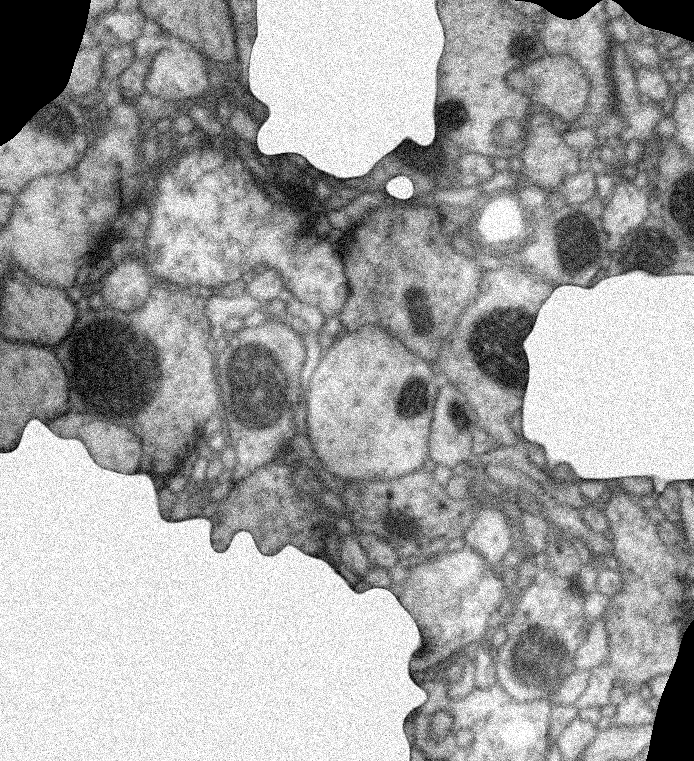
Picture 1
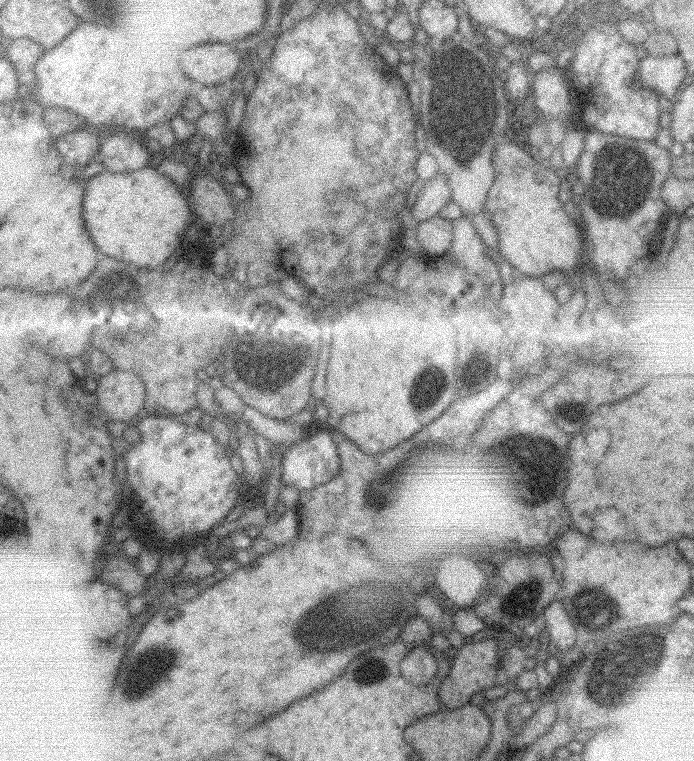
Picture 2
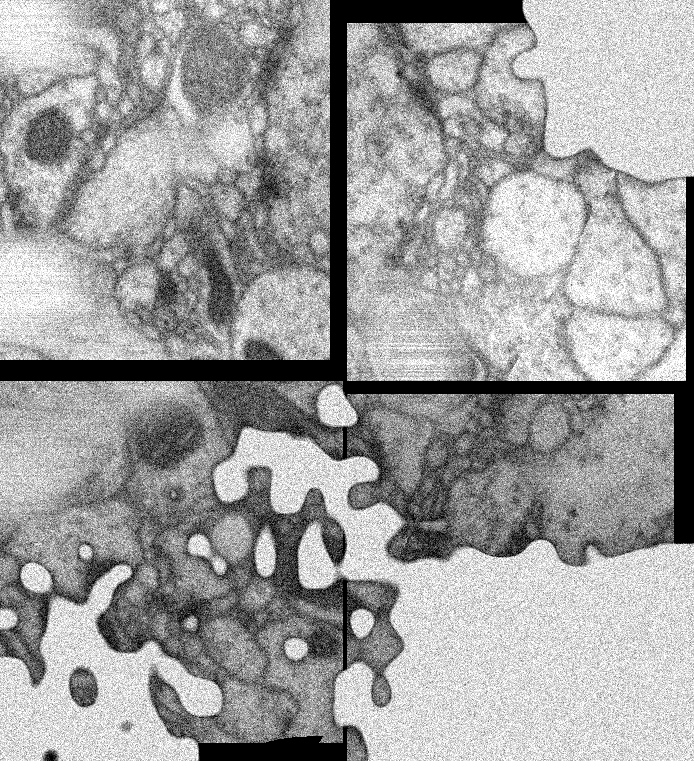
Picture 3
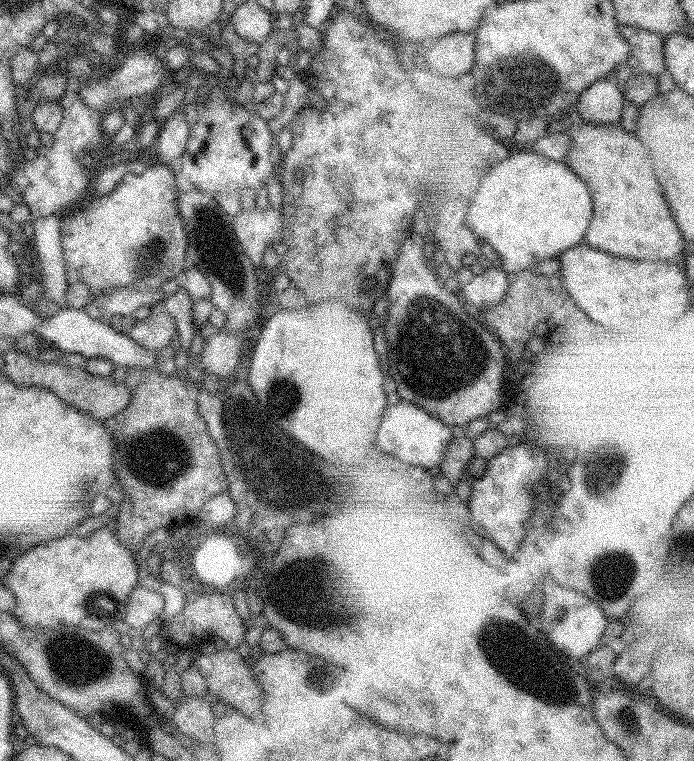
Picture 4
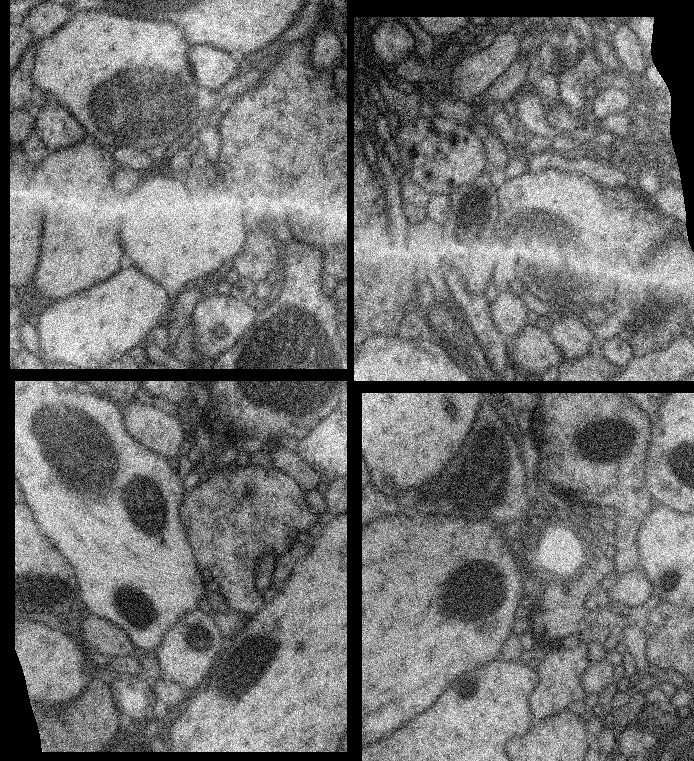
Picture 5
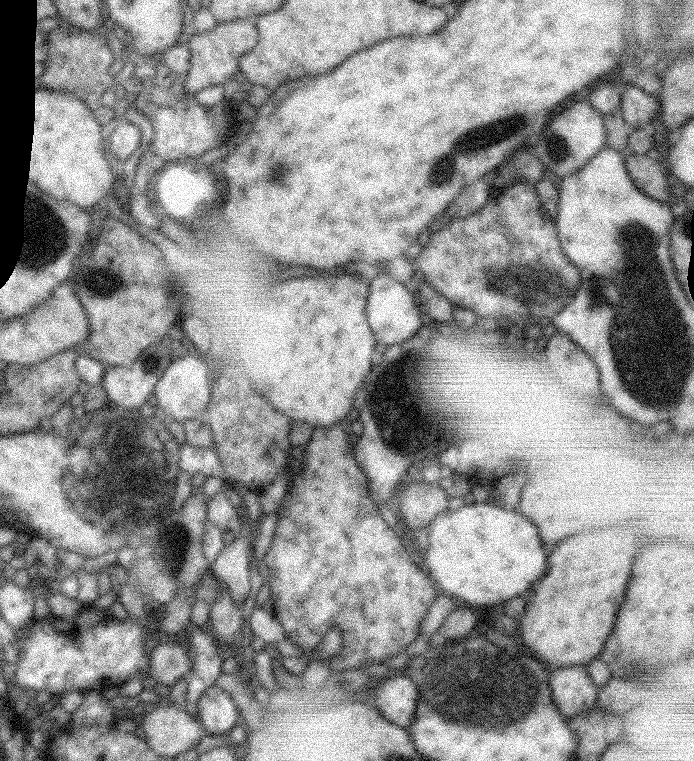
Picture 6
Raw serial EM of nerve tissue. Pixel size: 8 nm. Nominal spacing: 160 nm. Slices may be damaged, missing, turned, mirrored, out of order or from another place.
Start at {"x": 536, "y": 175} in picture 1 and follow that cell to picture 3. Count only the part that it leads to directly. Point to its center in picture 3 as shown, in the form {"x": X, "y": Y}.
{"x": 228, "y": 643}

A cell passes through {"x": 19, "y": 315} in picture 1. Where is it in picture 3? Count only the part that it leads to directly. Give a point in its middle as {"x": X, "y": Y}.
{"x": 610, "y": 349}

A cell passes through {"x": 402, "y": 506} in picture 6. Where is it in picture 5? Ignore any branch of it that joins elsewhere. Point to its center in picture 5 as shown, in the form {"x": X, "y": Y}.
{"x": 258, "y": 260}

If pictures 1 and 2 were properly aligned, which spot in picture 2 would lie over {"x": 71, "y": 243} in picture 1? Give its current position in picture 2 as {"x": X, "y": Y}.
{"x": 51, "y": 410}

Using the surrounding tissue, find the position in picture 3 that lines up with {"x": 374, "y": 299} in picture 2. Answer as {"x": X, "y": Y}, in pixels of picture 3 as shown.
{"x": 299, "y": 261}

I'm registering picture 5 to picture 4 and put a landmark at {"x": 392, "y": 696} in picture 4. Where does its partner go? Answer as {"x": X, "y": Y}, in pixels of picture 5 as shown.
{"x": 368, "y": 708}

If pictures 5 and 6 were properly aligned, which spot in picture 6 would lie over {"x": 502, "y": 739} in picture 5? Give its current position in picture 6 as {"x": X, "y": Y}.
{"x": 295, "y": 16}

